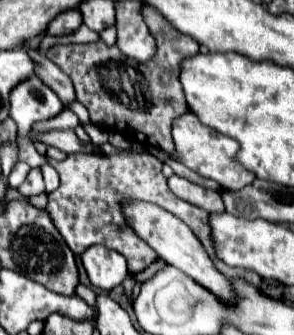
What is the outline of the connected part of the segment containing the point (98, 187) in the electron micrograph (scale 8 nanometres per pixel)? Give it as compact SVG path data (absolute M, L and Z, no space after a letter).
M70 153L66 161L56 161L47 158L49 165L54 167L60 175L60 187L50 193L50 201L46 211L54 219L54 225L66 239L68 247L80 255L90 245L106 245L128 261L130 273L142 273L150 263L154 263L158 257L154 251L136 235L136 231L126 223L126 217L122 213L122 205L128 201L146 201L156 203L168 213L182 219L210 255L217 269L228 278L241 278L256 288L261 287L259 275L248 269L228 267L214 255L214 246L210 239L210 225L206 223L208 211L198 209L182 199L178 199L166 185L166 177L162 175L162 163L154 159L148 153L114 153L114 155L100 155L100 153Z

